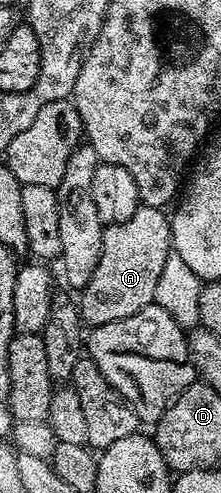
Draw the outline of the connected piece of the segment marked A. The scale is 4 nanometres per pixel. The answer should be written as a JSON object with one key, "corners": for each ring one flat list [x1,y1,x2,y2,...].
{"corners":[[142,205,132,219,103,228,100,263,96,263,92,279,80,290,82,320,87,326,116,323,116,319,128,319,145,305,155,304,156,283,172,252,170,217,164,214,162,209]]}

